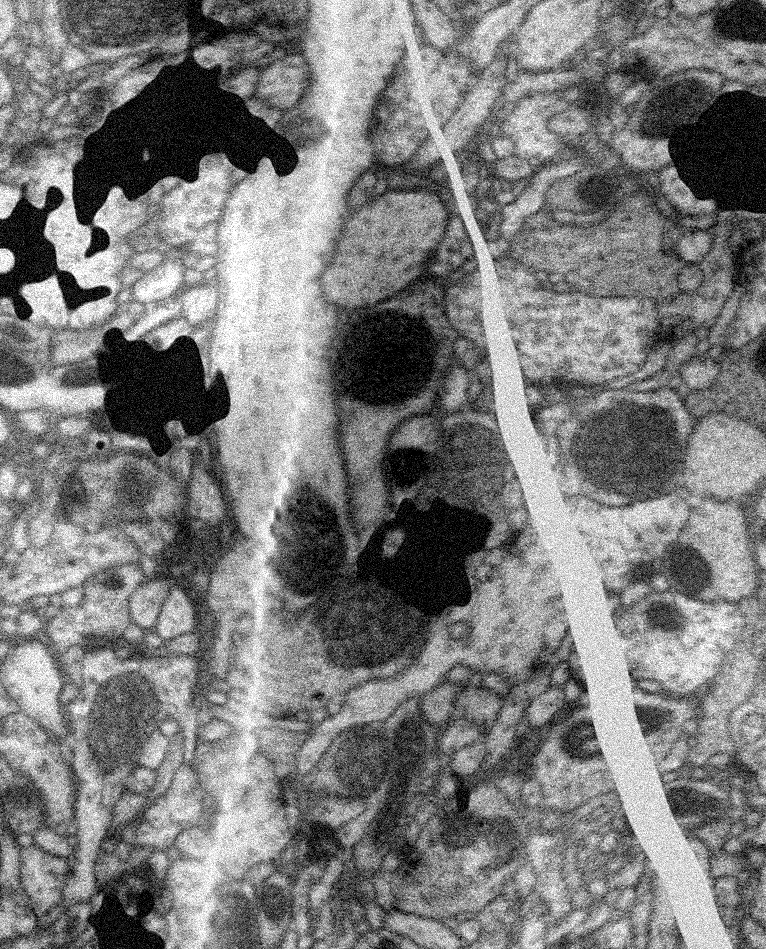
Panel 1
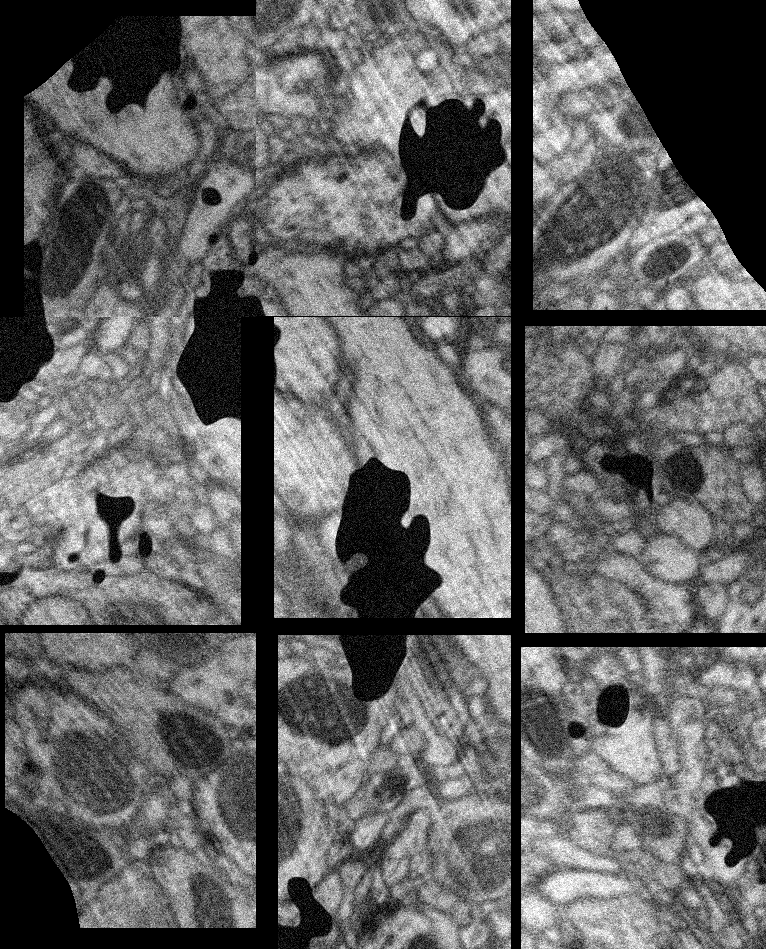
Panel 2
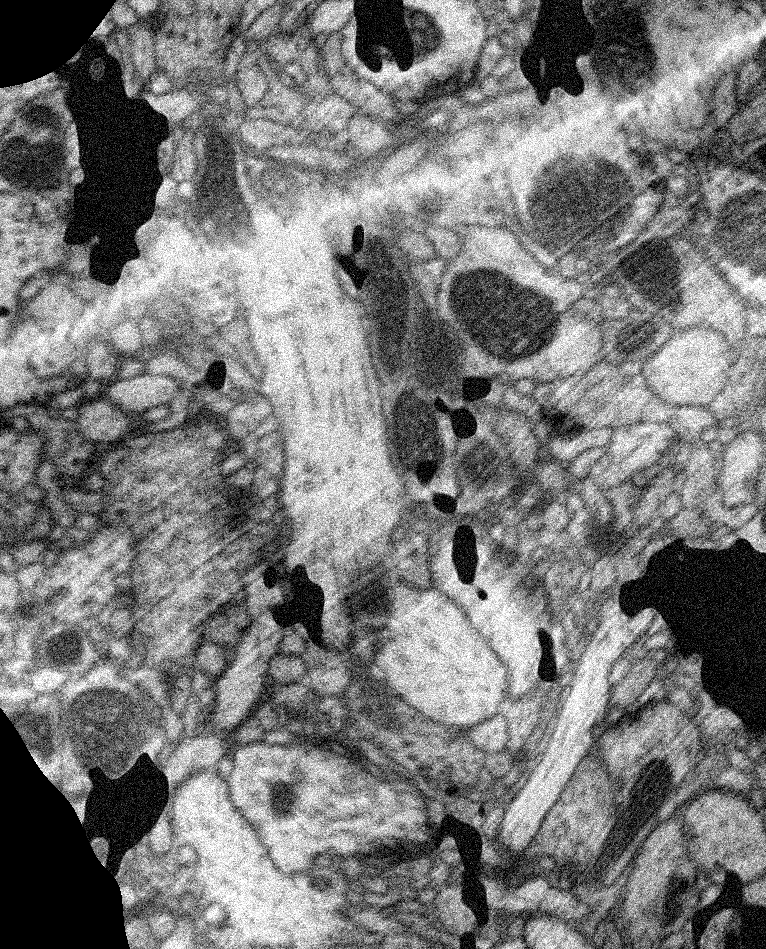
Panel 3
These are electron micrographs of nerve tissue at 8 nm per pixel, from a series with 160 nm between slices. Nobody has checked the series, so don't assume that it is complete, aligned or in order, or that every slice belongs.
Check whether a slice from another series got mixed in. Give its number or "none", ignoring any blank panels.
none

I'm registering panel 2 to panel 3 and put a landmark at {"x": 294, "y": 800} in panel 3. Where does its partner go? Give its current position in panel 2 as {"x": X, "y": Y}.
{"x": 378, "y": 194}

